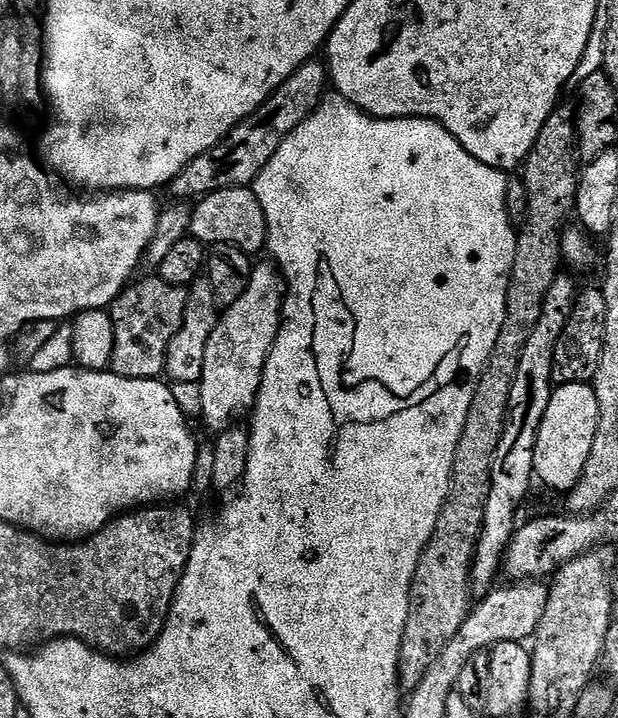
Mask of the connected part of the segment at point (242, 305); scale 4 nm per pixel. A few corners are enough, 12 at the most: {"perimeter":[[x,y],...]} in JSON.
{"perimeter":[[257,263],[206,342],[212,434],[255,405],[286,281]]}

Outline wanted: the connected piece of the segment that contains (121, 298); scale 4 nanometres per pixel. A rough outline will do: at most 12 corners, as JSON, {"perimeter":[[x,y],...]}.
{"perimeter":[[159,278],[129,283],[110,306],[110,368],[165,375],[188,294]]}

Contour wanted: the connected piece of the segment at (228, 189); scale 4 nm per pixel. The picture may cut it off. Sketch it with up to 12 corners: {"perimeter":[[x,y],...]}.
{"perimeter":[[221,186],[193,207],[190,236],[249,258],[268,243],[251,187]]}

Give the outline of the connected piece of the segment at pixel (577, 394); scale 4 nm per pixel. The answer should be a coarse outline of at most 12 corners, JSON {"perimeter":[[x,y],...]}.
{"perimeter":[[591,383],[553,391],[535,479],[573,488],[598,426]]}

